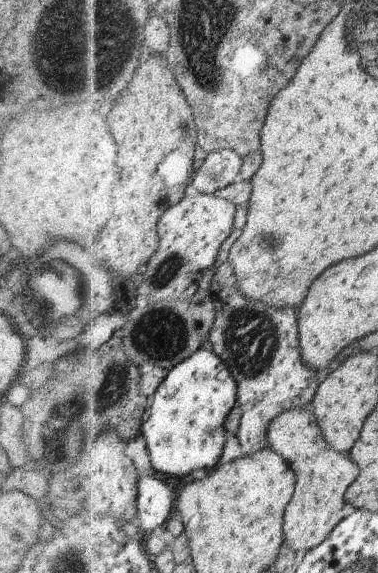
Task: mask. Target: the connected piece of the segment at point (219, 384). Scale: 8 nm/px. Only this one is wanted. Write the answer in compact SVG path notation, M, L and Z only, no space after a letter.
M202 348L176 366L155 393L151 416L142 425L152 466L170 477L188 477L198 469L218 467L229 440L227 421L239 403L239 381L226 360Z

